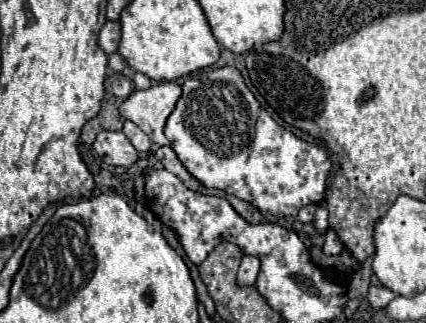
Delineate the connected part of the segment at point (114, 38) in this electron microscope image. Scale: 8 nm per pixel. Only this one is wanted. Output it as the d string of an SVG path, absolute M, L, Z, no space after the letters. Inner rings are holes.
M106 22L98 34L98 46L106 52L106 54L112 54L118 50L118 44L120 44L120 22Z

